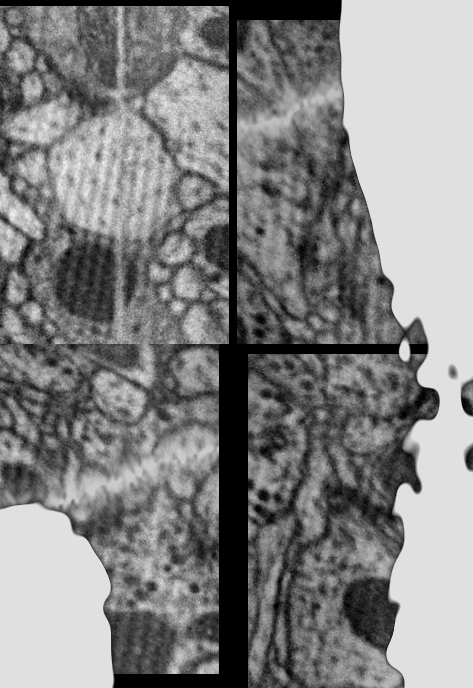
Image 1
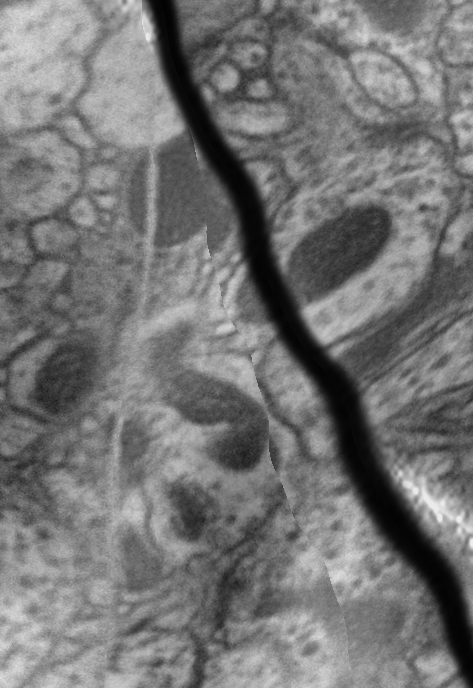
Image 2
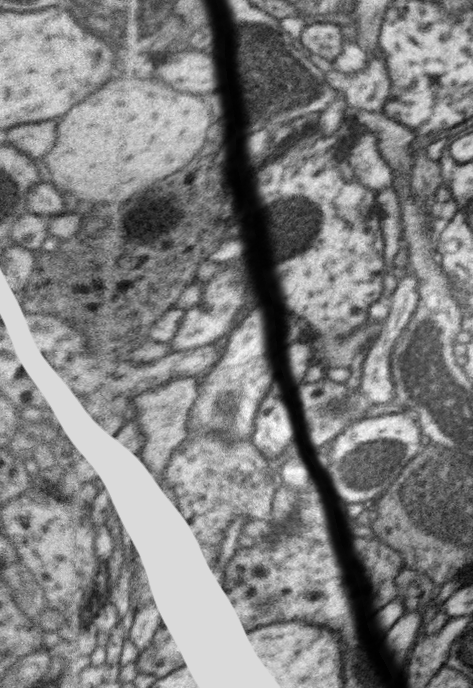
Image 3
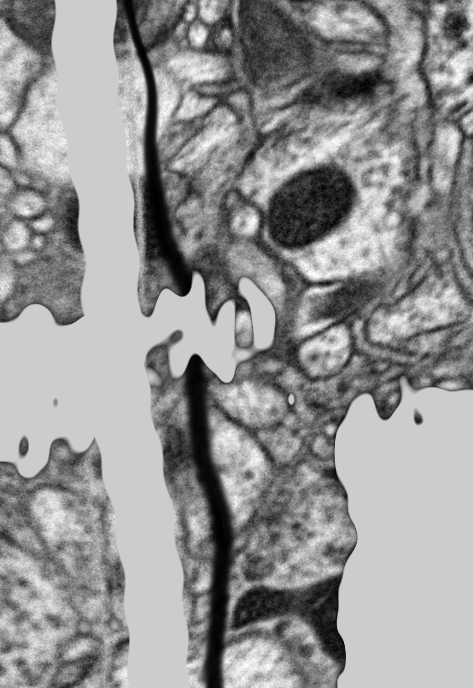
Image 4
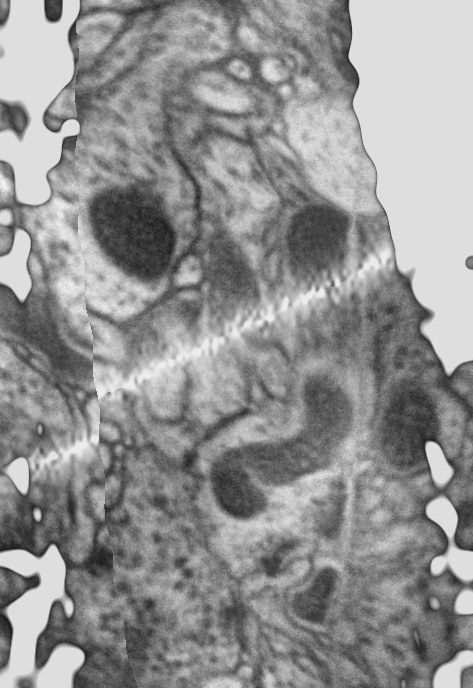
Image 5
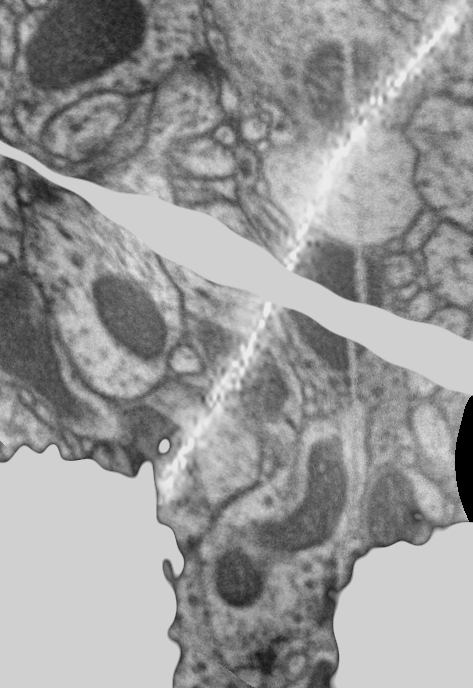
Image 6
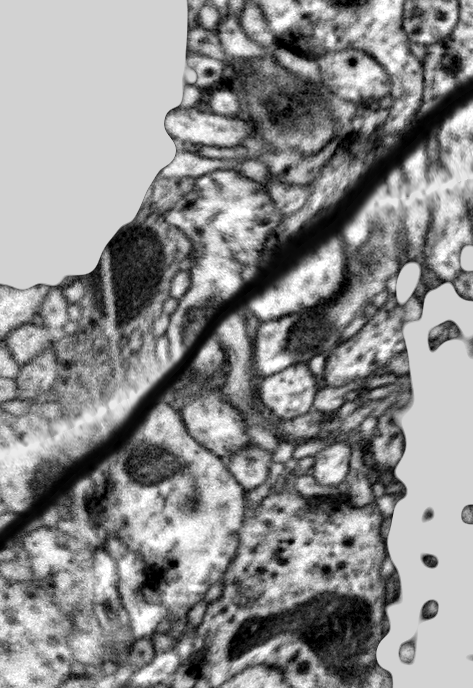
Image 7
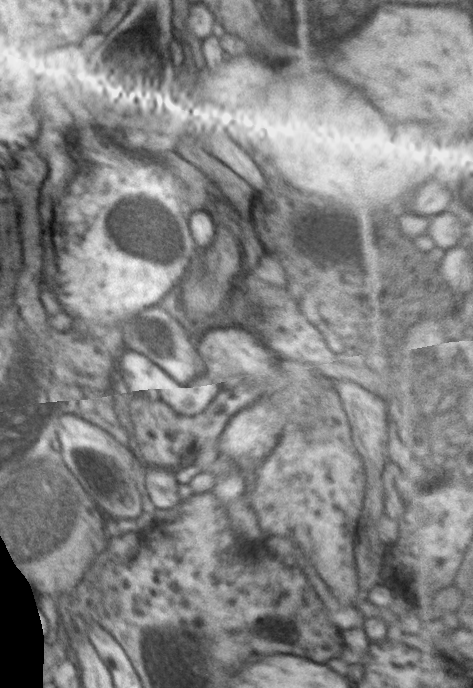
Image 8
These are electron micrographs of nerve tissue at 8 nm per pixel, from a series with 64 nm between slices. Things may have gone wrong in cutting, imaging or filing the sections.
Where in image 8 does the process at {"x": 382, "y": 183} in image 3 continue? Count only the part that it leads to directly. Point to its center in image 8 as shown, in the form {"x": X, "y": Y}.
{"x": 63, "y": 171}

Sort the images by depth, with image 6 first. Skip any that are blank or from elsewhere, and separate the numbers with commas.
6, 5, 2, 7, 4, 1, 8, 3

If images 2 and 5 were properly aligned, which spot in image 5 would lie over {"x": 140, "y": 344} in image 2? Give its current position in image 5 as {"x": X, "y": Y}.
{"x": 352, "y": 405}

